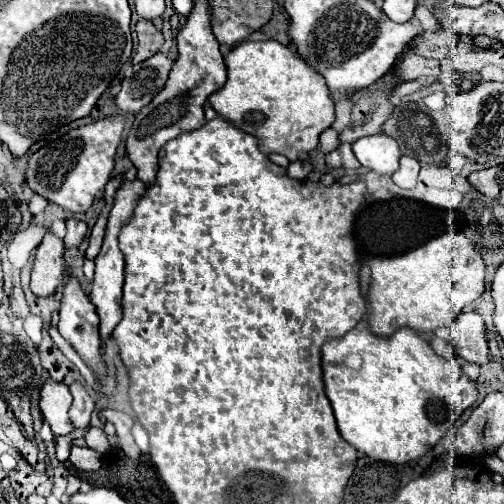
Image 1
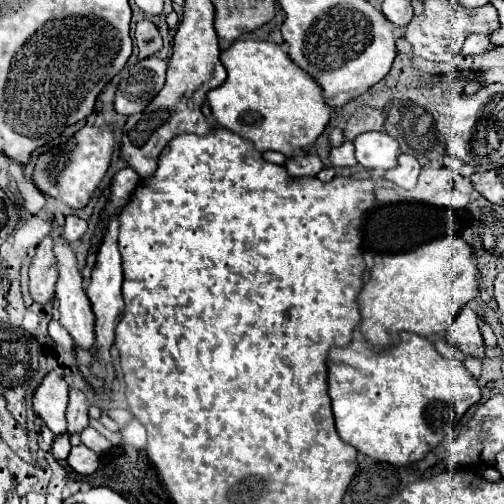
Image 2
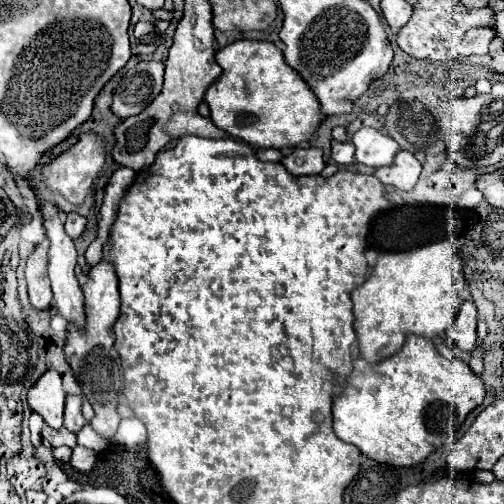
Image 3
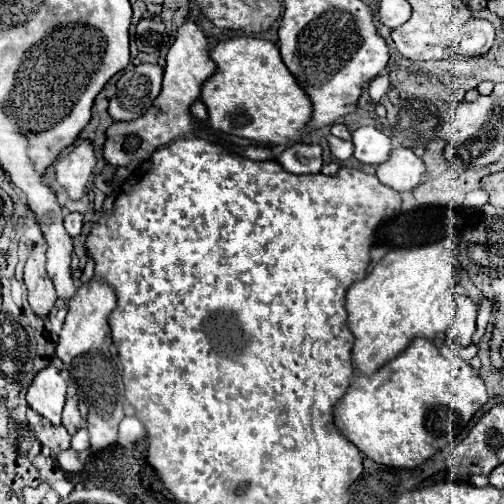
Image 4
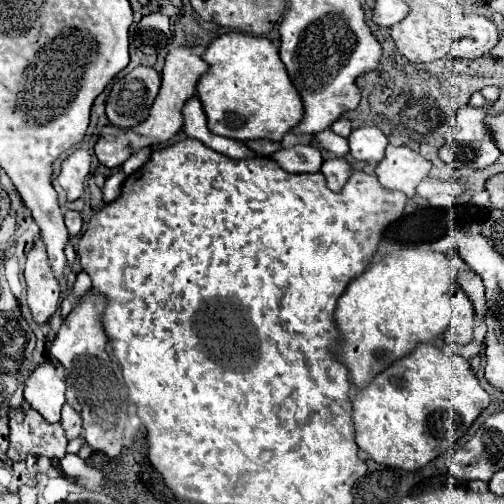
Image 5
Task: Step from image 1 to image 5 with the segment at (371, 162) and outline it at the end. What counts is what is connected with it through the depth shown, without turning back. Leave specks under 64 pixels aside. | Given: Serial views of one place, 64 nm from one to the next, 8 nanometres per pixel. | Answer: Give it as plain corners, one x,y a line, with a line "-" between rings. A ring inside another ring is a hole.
356,128
348,136
348,148
354,160
380,162
384,158
384,150
388,146
388,138
380,128

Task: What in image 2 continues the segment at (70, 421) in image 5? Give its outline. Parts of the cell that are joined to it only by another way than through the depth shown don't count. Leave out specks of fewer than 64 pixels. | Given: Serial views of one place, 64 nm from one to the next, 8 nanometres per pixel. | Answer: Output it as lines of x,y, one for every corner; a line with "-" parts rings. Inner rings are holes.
72,388
70,390
70,402
68,402
68,408
66,408
66,422
68,422
68,432
70,434
78,434
82,432
86,426
88,426
88,414
86,414
88,406
86,406
86,396

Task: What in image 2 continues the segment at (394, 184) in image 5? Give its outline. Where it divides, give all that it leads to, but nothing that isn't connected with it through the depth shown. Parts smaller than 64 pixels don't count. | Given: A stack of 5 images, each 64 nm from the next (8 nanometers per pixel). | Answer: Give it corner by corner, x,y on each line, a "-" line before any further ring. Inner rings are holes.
400,154
398,156
398,166
384,172
382,178
398,184
400,188
406,188
406,190
412,190
416,186
416,180
418,180
418,174
420,174
420,164
414,156
410,154

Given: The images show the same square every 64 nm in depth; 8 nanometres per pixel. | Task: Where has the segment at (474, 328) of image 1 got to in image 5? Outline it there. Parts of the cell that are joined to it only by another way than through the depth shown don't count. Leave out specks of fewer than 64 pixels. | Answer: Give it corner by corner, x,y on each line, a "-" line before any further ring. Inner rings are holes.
458,284
452,286
452,318
444,332
444,340
448,344
468,344
472,340
476,316
474,306
470,298
458,288

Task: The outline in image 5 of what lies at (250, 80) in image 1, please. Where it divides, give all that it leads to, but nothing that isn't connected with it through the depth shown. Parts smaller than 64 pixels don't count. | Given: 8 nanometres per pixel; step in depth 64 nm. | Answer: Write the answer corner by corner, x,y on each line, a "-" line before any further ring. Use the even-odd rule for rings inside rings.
228,32
228,34
212,38
206,52
202,54
202,60
208,64
208,70
198,78
196,96
202,102
204,114
208,118
208,128
212,134
228,136
228,138
236,138
244,142
258,140
258,138
280,142
282,136
300,122
300,116
304,112
300,104
300,96
286,74
286,68
278,56
278,48
268,38

